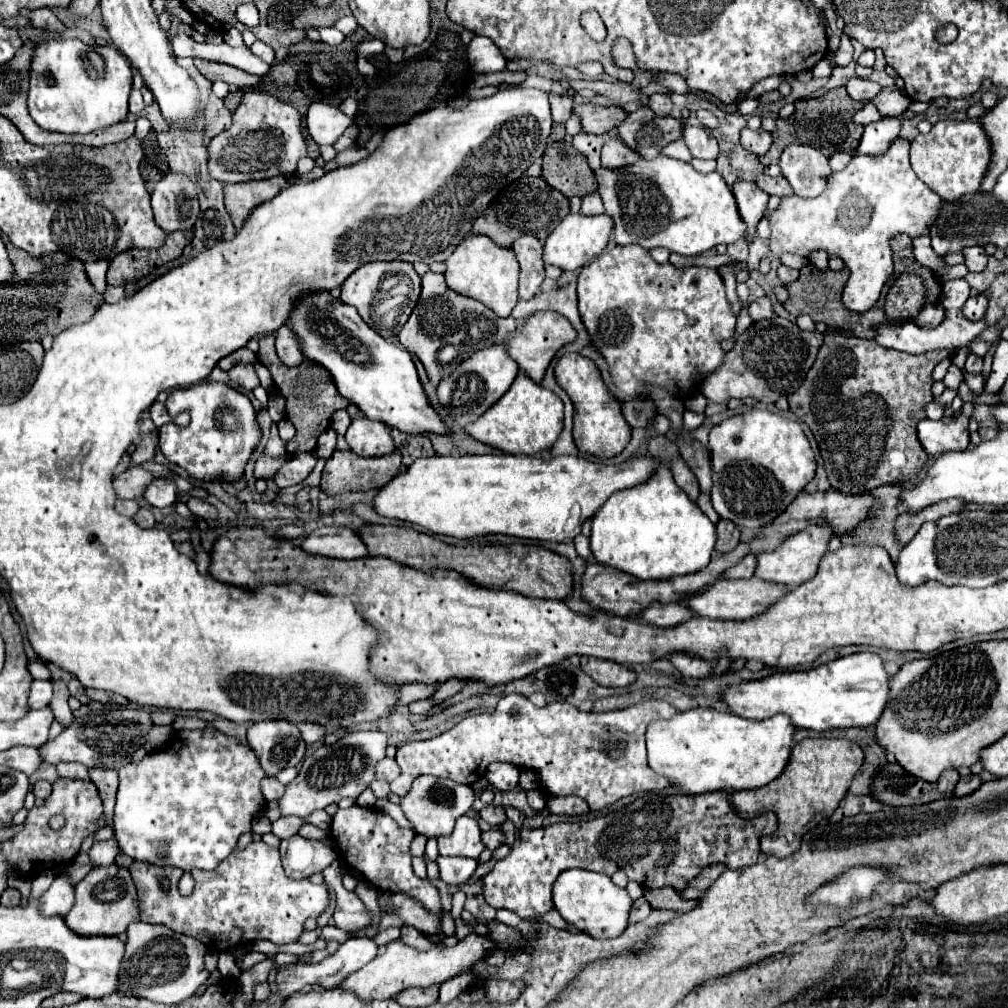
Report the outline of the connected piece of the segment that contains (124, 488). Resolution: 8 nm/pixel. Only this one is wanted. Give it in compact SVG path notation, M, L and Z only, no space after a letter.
M141 465L129 467L125 473L113 479L113 487L117 497L121 499L139 499L145 493L145 487L155 479L153 473L145 471Z

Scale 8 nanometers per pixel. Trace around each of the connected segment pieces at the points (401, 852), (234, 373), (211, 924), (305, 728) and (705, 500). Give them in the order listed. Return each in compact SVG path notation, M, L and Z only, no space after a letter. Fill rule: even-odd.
M353 805L351 809L339 809L333 815L331 823L331 837L341 849L345 865L349 865L351 871L357 871L367 883L371 883L379 891L387 893L405 893L407 897L421 903L429 913L441 915L441 895L431 885L429 879L419 879L413 873L411 867L411 841L415 837L415 831L401 829L389 815L375 811L375 809L361 809Z
M237 363L231 371L229 371L229 379L233 383L237 383L239 387L243 389L255 389L259 385L259 379L257 379L257 373L253 369L253 365L247 365L247 363Z
M251 841L245 849L235 847L231 851L231 855L213 871L201 871L201 869L193 869L191 875L195 879L195 889L189 897L183 897L177 889L179 879L183 875L181 869L177 867L157 867L151 863L141 863L141 861L133 861L133 865L129 867L129 873L133 877L133 883L137 887L137 895L139 895L139 911L141 911L141 921L145 923L157 923L157 925L165 925L171 927L177 933L189 935L199 939L201 943L205 943L209 949L217 951L219 945L213 943L227 943L225 947L247 947L257 939L269 939L277 945L281 943L295 943L297 937L303 933L303 923L305 919L313 917L317 919L331 903L329 899L329 891L325 885L313 885L311 881L303 879L303 881L295 881L289 879L281 867L281 857L279 857L279 849L265 845L263 841L255 843ZM167 879L169 887L163 889L161 881Z
M301 721L301 723L297 723L297 727L299 727L299 731L301 731L301 735L303 735L303 739L307 743L315 743L315 741L323 739L325 737L325 731L327 731L325 725L311 723L311 721Z
M701 492L697 499L697 505L708 516L713 524L717 524L717 522L720 520L720 516L713 509L710 495Z

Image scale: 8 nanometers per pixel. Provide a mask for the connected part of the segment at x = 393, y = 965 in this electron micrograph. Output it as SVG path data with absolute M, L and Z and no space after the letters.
M477 933L467 935L455 947L433 947L429 951L417 951L413 947L403 945L401 941L393 941L387 945L385 953L375 957L371 963L349 975L339 983L341 991L353 991L359 999L373 1001L373 999L391 999L399 991L407 987L429 987L439 985L467 969L471 969L489 949L493 949L489 937L481 937Z

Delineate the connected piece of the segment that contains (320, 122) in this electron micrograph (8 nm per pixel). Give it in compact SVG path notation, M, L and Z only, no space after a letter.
M313 103L309 107L307 131L319 147L335 145L349 125L351 125L351 119L337 107L331 107L325 103Z

